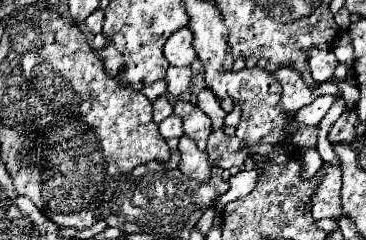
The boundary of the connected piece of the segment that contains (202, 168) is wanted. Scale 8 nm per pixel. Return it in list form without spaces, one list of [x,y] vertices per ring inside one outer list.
[[[188,135],[180,137],[178,149],[182,155],[178,169],[196,181],[208,181],[210,179],[210,163],[208,163],[206,151],[200,151]]]

